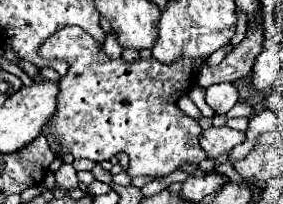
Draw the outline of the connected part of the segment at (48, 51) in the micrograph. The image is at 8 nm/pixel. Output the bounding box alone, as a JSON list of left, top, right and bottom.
[39,26,207,178]

